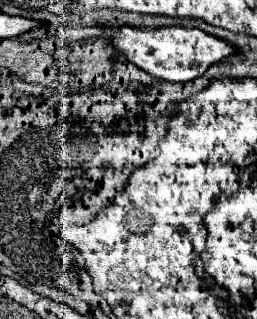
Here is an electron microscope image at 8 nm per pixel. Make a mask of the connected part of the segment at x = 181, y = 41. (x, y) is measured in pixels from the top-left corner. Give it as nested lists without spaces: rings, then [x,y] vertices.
[[[119,26],[119,28],[101,28],[103,34],[109,36],[109,42],[115,50],[119,50],[129,62],[137,64],[141,70],[149,72],[155,78],[167,82],[189,82],[203,76],[209,66],[241,54],[237,46],[211,36],[199,28],[183,28],[183,26],[163,26],[163,28],[137,28],[137,26]]]

